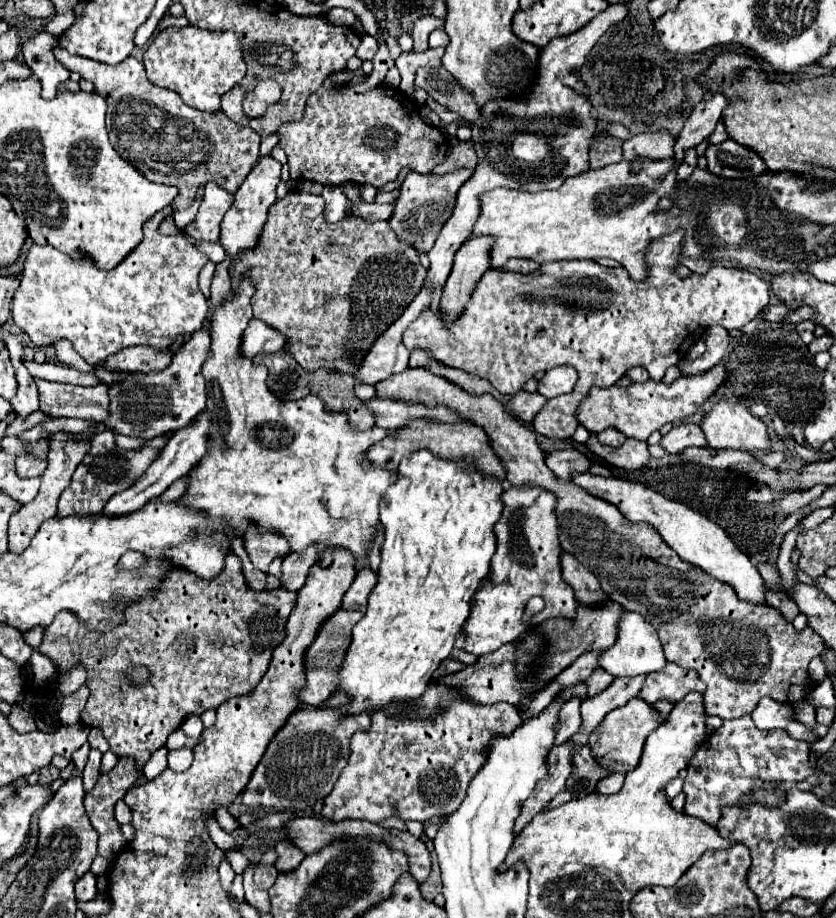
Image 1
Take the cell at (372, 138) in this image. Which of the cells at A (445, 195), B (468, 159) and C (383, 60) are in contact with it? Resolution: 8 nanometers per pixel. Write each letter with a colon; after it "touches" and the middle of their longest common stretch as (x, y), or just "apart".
A: touches (422, 172)
B: touches (445, 156)
C: touches (366, 90)

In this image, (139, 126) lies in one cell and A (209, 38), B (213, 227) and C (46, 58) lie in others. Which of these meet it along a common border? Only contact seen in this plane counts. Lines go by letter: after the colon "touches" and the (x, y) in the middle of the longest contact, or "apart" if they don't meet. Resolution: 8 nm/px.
A: touches (175, 92)
B: touches (219, 186)
C: touches (58, 60)

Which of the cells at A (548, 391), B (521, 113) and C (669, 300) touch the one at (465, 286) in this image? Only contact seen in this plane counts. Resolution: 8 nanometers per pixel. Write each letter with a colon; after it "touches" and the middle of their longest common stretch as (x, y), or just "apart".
A: apart
B: touches (453, 260)
C: touches (465, 305)

